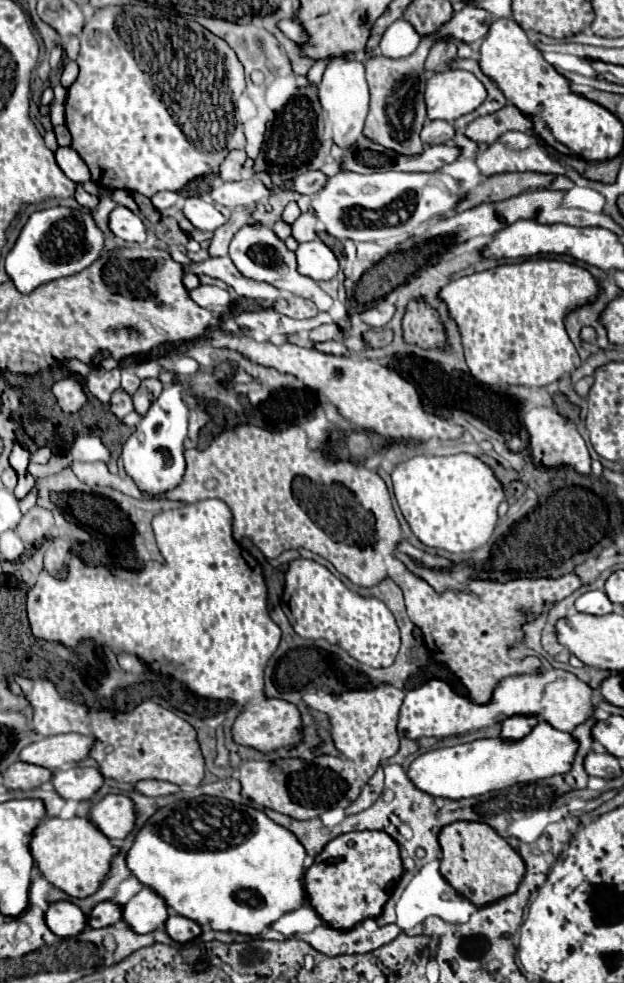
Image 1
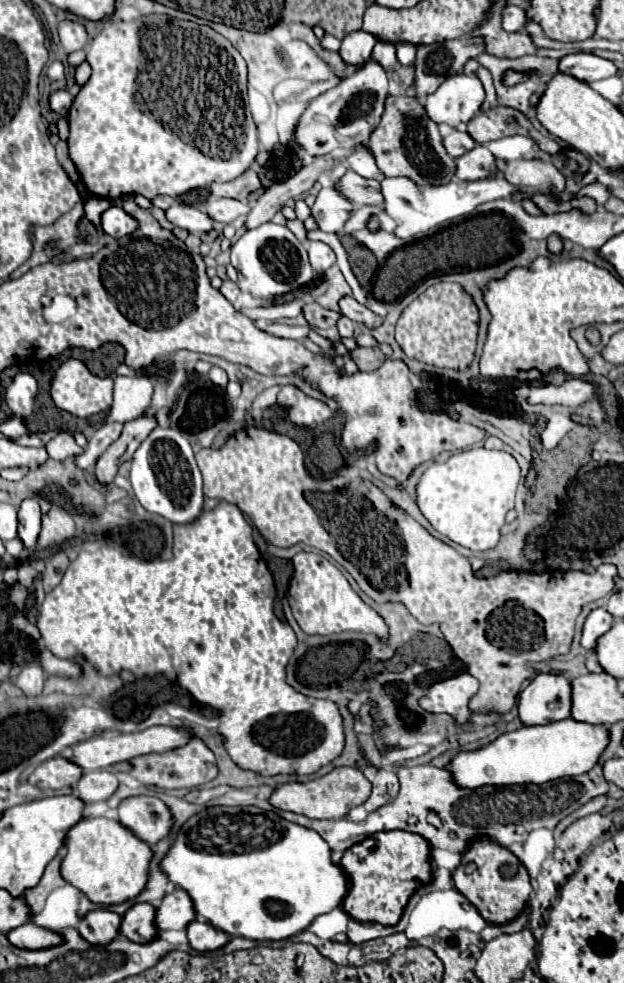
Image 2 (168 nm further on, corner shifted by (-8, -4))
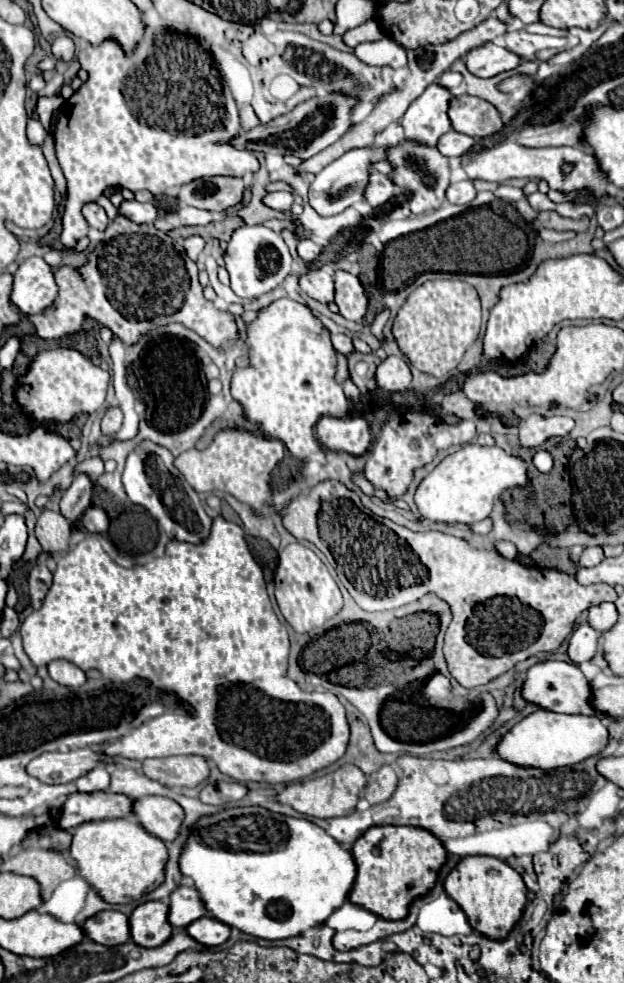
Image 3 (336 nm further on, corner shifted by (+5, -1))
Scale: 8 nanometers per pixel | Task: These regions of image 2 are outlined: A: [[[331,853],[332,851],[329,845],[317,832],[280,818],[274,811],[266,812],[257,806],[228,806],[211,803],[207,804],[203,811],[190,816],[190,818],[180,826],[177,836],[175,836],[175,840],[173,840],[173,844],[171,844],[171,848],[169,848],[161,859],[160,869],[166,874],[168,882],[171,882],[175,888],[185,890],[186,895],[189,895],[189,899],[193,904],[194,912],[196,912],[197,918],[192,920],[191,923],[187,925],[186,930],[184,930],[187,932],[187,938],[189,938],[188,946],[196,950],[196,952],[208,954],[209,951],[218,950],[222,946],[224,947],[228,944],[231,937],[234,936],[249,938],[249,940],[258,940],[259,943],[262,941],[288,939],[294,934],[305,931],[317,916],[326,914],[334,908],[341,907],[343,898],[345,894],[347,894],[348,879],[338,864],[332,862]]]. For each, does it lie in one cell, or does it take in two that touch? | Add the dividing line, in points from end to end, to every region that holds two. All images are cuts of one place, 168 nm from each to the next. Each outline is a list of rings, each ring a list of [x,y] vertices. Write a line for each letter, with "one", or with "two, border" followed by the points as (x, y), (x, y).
A: two, border (197, 918), (200, 917), (230, 937)

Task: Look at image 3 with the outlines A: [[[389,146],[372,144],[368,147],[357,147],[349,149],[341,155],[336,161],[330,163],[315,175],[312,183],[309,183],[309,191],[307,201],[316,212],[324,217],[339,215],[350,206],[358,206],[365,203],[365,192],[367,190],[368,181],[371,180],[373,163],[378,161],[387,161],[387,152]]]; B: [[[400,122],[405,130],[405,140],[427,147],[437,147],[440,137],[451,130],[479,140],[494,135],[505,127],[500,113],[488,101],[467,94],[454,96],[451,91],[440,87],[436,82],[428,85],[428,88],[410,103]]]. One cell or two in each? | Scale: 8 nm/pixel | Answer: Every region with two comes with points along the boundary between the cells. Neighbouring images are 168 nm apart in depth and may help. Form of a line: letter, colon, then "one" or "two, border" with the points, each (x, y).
A: one
B: two, border (453, 95), (447, 107), (447, 117), (453, 129)

